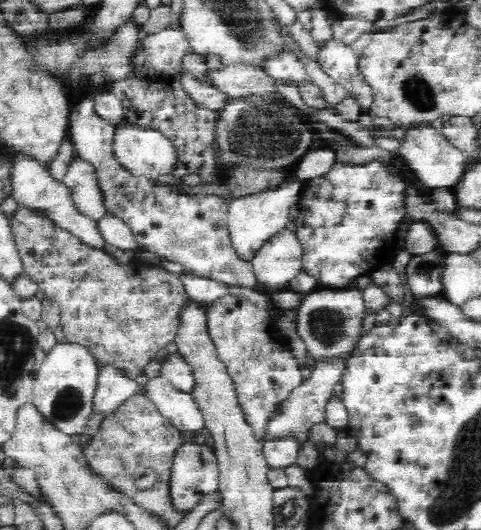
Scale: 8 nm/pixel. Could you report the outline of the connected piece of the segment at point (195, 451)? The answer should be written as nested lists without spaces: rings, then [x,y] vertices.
[[[199,442],[185,443],[177,450],[170,475],[173,501],[179,509],[185,510],[185,514],[200,496],[218,490],[218,460],[212,448]]]

